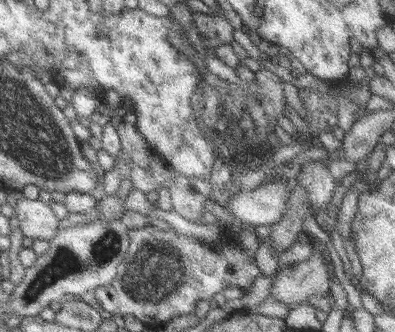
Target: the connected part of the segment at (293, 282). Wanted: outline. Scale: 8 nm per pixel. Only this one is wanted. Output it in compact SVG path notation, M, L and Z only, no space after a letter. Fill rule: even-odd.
M313 243L311 256L296 265L284 266L277 272L272 290L272 297L279 299L292 307L306 303L307 298L314 296L326 297L330 295L332 270L323 253Z

